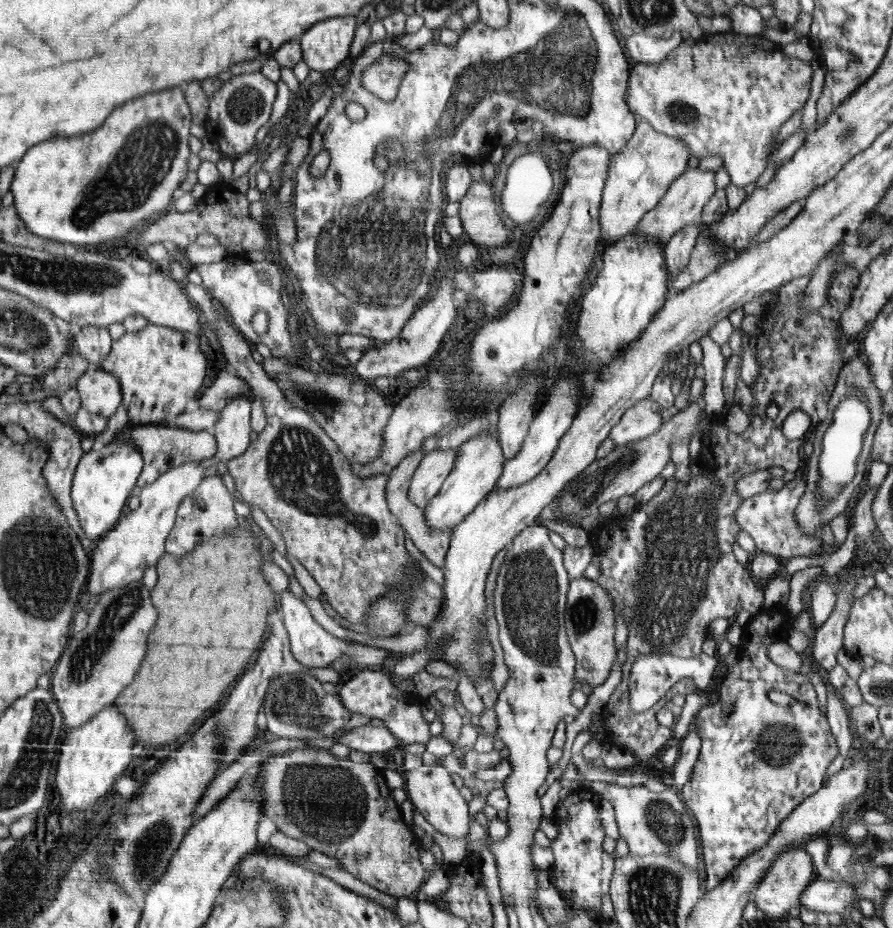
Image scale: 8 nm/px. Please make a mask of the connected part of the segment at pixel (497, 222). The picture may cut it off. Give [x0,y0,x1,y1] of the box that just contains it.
[460,180,512,246]

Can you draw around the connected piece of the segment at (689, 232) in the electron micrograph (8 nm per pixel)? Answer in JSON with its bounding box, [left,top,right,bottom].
[664,220,704,282]

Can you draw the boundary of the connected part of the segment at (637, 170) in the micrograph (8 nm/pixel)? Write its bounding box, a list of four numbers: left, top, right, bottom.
[601,121,691,246]

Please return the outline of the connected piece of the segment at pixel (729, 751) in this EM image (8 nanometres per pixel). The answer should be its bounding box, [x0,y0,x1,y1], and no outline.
[681,607,839,891]

